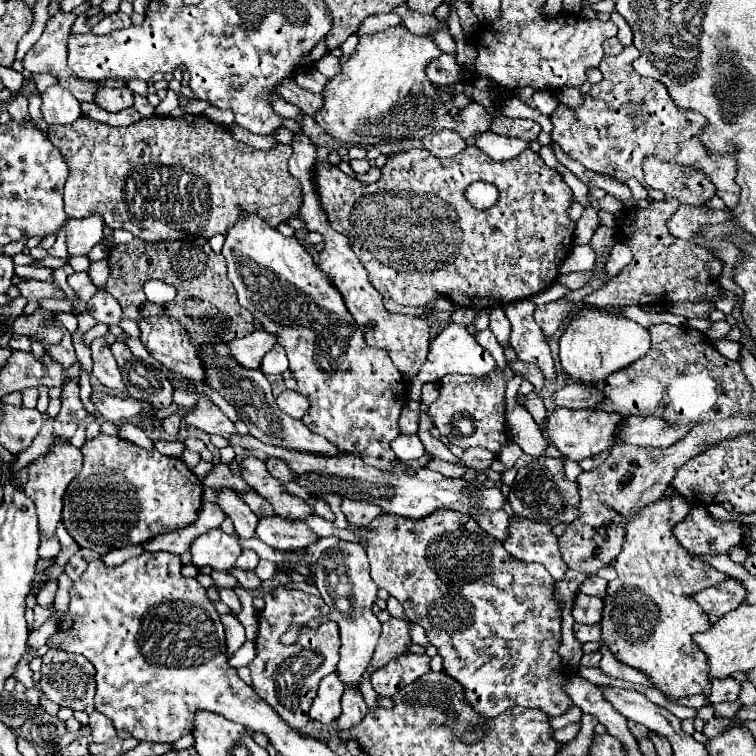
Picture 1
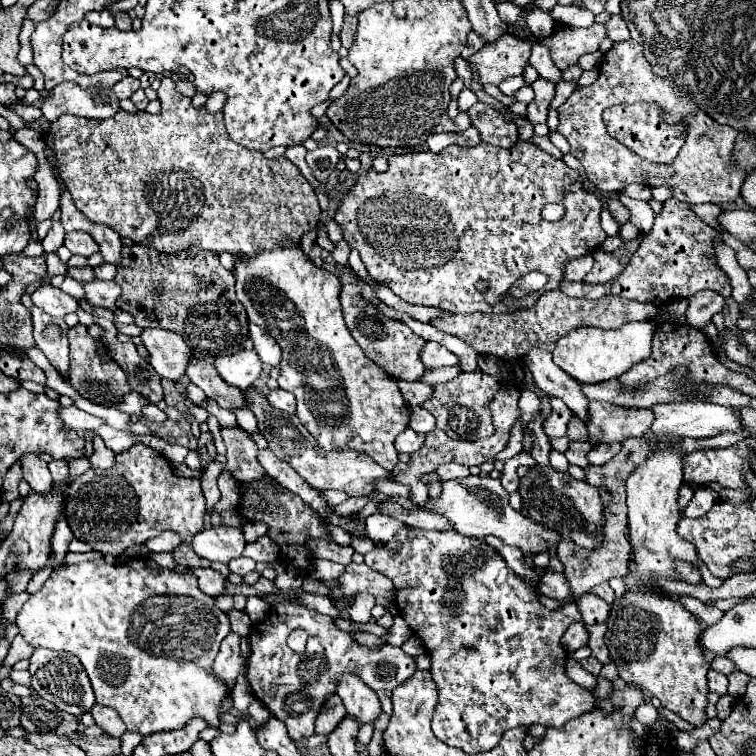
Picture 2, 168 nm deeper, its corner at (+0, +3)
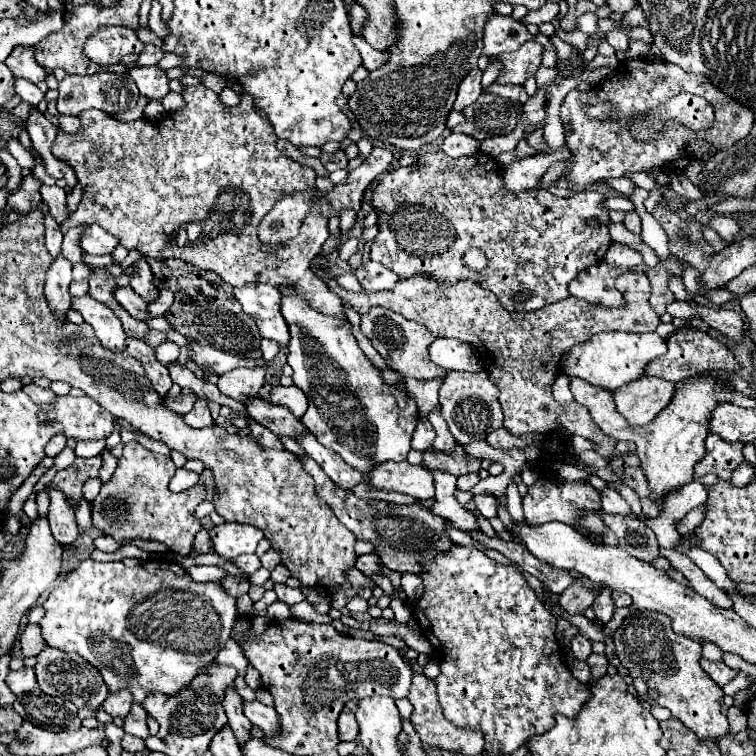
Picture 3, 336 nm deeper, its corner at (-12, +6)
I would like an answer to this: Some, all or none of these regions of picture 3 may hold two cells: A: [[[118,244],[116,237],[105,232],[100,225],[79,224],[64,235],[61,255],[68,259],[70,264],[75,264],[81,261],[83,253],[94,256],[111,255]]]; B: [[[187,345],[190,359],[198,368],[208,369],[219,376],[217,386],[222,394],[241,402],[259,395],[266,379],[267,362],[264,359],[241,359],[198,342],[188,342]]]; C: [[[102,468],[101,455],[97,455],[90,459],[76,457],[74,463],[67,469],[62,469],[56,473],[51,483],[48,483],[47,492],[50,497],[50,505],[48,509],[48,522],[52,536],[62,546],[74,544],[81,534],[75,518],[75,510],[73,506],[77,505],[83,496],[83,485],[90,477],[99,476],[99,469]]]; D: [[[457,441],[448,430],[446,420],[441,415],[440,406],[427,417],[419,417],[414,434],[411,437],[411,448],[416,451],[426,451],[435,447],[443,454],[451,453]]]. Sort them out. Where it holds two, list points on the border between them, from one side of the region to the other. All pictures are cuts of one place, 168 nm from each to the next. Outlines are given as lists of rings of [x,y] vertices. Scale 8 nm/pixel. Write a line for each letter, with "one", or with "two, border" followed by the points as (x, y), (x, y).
A: two, border (85, 226), (79, 240), (80, 249), (83, 252)
B: two, border (265, 366), (260, 364), (251, 367), (248, 365), (237, 365), (219, 376)
C: two, border (47, 488), (59, 488), (73, 505)
D: two, border (428, 418), (436, 435), (433, 445)

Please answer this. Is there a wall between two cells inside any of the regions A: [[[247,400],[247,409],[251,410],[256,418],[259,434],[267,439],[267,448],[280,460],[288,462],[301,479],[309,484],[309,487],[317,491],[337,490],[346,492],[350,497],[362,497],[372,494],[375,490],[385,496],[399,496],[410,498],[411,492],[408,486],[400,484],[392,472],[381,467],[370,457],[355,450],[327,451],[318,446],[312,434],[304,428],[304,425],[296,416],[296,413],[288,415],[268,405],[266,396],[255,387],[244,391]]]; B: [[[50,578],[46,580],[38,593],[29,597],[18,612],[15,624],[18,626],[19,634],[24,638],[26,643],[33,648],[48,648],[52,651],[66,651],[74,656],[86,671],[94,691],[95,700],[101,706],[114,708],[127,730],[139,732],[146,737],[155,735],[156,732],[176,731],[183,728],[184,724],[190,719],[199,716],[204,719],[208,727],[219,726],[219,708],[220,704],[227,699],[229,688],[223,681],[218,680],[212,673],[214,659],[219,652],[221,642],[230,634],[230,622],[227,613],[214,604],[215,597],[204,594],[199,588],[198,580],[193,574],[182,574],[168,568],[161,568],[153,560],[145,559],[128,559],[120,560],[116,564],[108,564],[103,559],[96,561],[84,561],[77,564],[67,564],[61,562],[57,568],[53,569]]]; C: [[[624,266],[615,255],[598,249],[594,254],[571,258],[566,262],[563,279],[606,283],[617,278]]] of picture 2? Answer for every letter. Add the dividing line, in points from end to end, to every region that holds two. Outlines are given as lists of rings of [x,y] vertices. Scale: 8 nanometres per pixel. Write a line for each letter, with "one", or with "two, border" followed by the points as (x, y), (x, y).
A: two, border (394, 478), (378, 479), (373, 486), (375, 489)
B: one
C: two, border (593, 254), (593, 264), (583, 280)

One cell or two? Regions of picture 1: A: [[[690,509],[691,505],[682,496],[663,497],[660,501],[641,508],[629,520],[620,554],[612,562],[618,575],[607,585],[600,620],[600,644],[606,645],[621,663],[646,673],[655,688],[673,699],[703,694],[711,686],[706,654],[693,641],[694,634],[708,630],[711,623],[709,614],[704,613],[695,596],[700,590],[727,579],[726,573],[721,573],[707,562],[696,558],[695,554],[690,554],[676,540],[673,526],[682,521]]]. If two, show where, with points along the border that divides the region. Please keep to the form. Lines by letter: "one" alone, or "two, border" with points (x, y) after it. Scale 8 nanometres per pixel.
A: one

